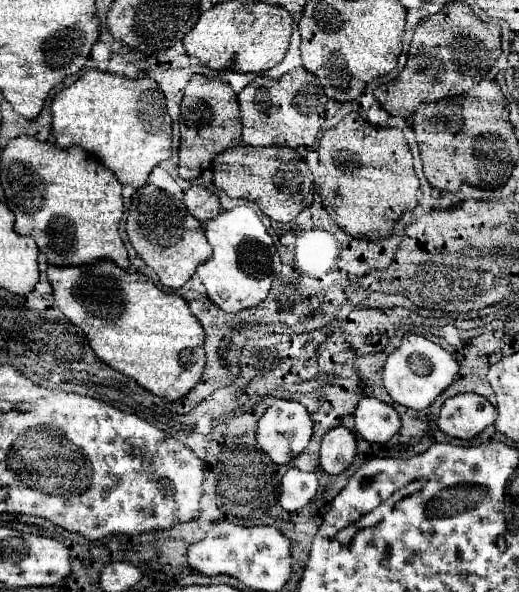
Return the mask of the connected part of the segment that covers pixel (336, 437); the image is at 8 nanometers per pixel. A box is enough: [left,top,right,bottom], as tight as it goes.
[320,428,356,474]

